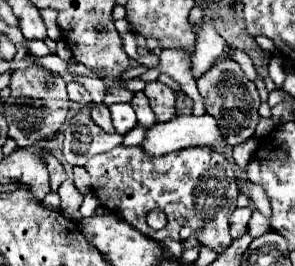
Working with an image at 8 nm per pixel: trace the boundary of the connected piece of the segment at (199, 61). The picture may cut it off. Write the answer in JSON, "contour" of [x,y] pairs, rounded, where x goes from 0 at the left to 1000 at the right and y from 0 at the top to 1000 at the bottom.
{"contour":[[[698,68],[685,83],[685,105],[671,120],[664,143],[664,195],[651,203],[651,278],[658,293],[671,293],[678,278],[692,278],[739,211],[753,211],[759,195],[759,143],[732,120],[725,90],[712,68]]]}

